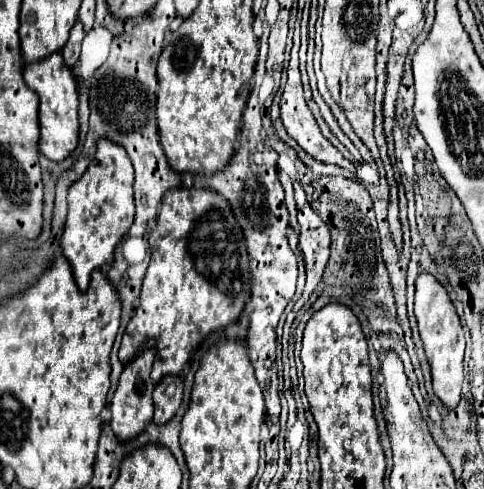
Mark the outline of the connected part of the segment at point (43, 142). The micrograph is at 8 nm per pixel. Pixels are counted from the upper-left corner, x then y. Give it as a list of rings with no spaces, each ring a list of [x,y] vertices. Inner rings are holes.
[[[59,52],[43,58],[39,62],[27,64],[23,70],[23,78],[31,90],[35,90],[41,98],[39,106],[39,124],[41,124],[41,138],[39,138],[39,152],[49,160],[61,162],[65,160],[79,142],[79,94],[77,94],[77,80],[73,78],[69,66],[63,62]]]

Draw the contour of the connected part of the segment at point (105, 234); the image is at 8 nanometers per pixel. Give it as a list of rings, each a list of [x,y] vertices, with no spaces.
[[[97,142],[97,154],[87,172],[69,188],[69,214],[61,236],[63,254],[71,264],[73,278],[81,292],[87,292],[91,272],[113,264],[115,248],[125,238],[129,226],[133,224],[135,204],[133,204],[133,164],[125,150],[111,142]]]

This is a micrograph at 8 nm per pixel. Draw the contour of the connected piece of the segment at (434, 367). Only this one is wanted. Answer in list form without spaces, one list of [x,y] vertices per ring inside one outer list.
[[[429,272],[419,274],[415,280],[415,318],[419,322],[421,340],[425,344],[425,354],[431,364],[433,390],[447,408],[455,408],[461,400],[465,336],[463,336],[463,328],[455,312],[455,306],[451,304],[447,296],[447,290]]]

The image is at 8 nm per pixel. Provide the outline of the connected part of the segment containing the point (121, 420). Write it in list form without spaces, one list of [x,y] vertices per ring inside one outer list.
[[[153,350],[143,352],[141,356],[135,358],[135,362],[129,362],[125,366],[125,370],[123,370],[123,374],[119,378],[119,386],[117,386],[117,390],[113,394],[113,400],[111,400],[111,428],[113,428],[115,436],[119,438],[119,442],[127,442],[127,440],[139,436],[153,418],[151,392],[153,392],[155,384],[149,378],[153,356],[155,356]]]

